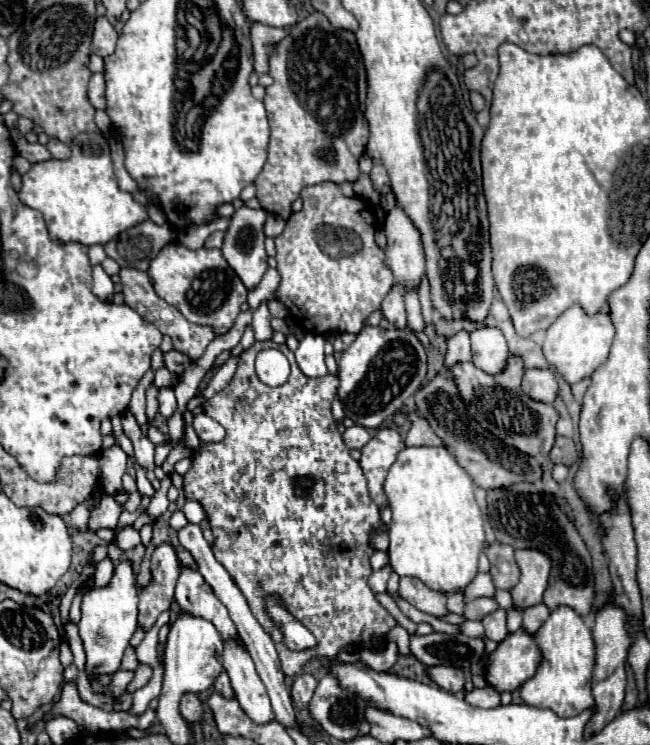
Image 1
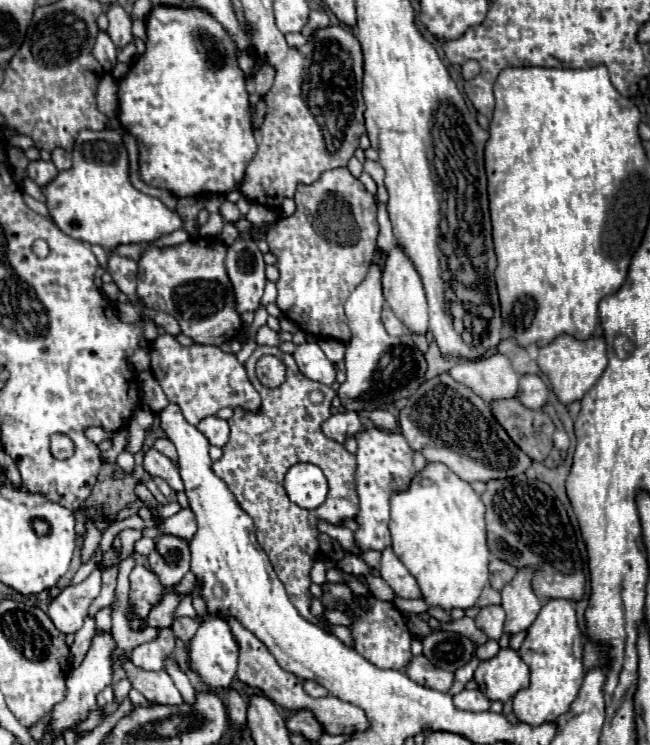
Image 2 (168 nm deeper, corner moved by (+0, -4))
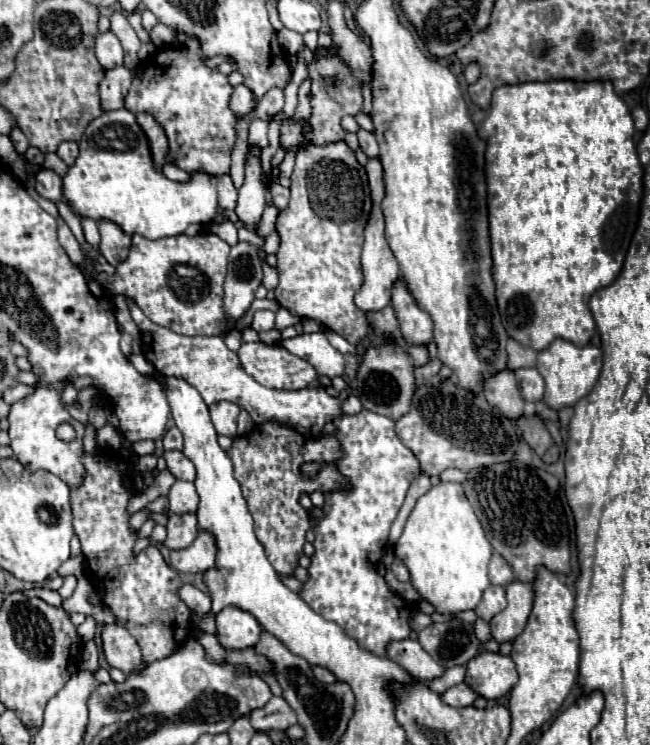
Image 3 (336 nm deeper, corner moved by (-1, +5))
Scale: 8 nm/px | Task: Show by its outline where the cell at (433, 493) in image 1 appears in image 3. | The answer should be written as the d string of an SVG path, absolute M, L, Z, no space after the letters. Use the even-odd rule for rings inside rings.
M439 483L419 497L395 543L395 555L409 569L413 587L443 615L475 609L481 603L483 591L491 585L487 577L491 553L491 543L459 483Z

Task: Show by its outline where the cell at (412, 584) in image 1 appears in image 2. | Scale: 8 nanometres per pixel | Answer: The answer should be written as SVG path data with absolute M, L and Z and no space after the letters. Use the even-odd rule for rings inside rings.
M392 548L382 550L382 566L380 566L382 578L392 586L398 598L412 600L412 598L422 598L420 586L416 578L404 568L404 564L398 560L398 556L392 552Z

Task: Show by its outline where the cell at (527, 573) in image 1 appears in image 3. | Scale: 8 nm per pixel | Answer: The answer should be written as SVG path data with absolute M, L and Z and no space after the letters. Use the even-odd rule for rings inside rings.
M513 581L511 585L507 585L507 601L507 607L489 621L491 635L497 643L515 641L517 635L521 635L533 607L531 585Z

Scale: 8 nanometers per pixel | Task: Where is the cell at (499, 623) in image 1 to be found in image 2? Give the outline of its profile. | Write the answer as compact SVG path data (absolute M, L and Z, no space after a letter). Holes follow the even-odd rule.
M486 606L478 612L474 618L476 626L490 638L490 640L500 640L504 632L504 610L502 606Z

